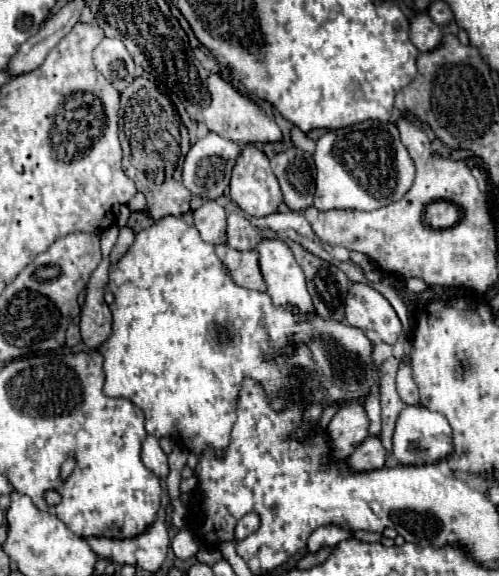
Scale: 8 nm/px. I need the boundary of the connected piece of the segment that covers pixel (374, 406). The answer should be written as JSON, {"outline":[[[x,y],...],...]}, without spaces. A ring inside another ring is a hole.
{"outline":[[[374,391],[366,393],[364,397],[364,407],[366,407],[366,413],[370,415],[370,435],[378,435],[380,433],[380,401],[378,401],[378,395]]]}

